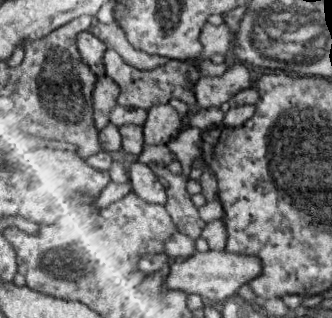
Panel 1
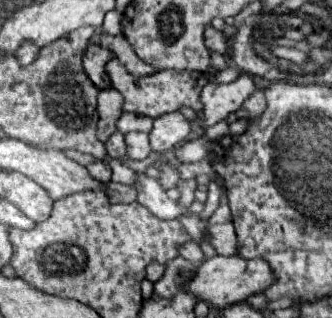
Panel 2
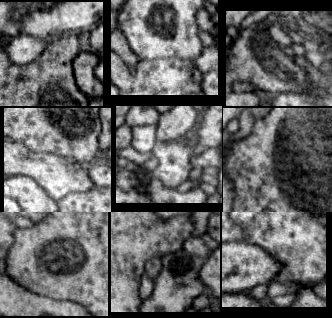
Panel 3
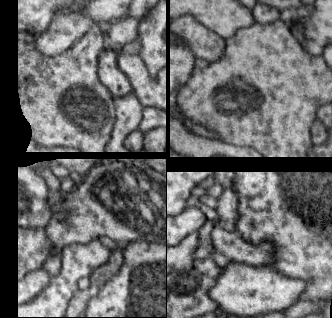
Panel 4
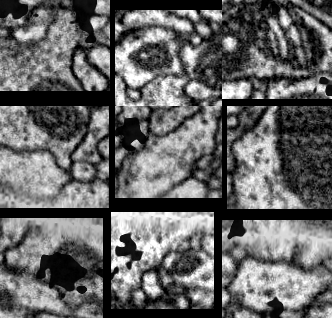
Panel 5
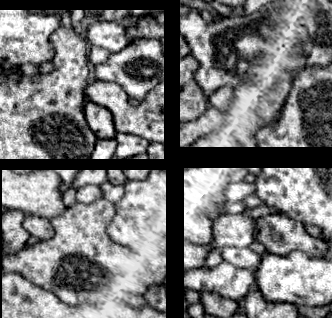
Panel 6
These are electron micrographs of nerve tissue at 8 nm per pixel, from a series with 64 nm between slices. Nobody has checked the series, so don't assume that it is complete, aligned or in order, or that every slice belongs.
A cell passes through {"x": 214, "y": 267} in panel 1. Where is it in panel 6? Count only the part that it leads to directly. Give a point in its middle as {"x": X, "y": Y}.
{"x": 305, "y": 280}

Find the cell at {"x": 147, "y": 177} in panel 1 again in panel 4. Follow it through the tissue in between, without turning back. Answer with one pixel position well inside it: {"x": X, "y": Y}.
{"x": 171, "y": 230}

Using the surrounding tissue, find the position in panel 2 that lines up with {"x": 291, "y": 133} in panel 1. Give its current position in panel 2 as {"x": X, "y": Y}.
{"x": 296, "y": 139}

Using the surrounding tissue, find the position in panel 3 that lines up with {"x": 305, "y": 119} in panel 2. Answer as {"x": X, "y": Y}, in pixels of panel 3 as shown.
{"x": 307, "y": 121}

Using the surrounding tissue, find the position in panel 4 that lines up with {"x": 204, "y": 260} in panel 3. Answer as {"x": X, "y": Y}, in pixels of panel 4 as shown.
{"x": 207, "y": 279}

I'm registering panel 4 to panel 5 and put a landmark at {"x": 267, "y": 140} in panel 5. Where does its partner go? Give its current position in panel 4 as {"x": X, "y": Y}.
{"x": 122, "y": 302}

